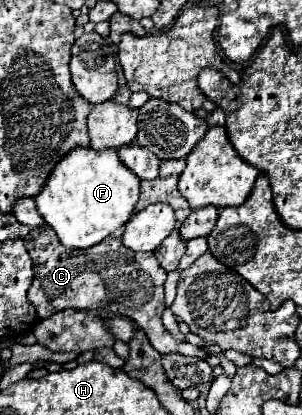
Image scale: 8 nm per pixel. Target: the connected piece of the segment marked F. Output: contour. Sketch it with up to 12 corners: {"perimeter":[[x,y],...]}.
{"perimeter":[[76,147],[34,203],[64,247],[134,215],[140,179],[116,149]]}

